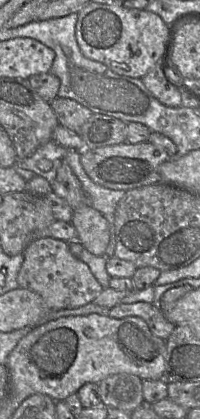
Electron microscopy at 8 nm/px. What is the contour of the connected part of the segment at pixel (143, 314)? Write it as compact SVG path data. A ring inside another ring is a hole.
M147 302L117 304L109 309L109 316L113 318L124 318L128 316L139 317L145 321L155 336L164 341L168 339L175 327L174 324L165 318L157 305Z

